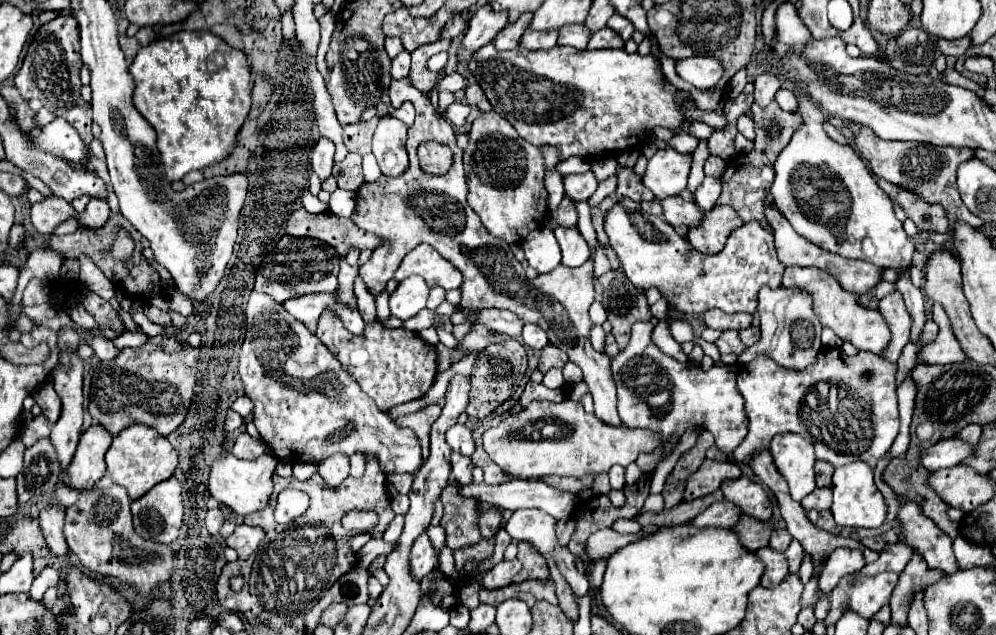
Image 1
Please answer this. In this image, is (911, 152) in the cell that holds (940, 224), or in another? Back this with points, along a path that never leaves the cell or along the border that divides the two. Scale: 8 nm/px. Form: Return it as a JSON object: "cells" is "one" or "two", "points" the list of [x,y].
{"cells":"two","points":[[877,179],[884,179],[890,184],[902,187],[928,204],[942,206],[952,230]]}

